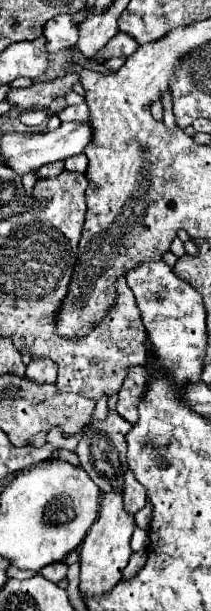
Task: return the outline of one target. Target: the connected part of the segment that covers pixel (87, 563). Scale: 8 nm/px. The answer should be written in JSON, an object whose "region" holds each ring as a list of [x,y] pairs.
{"region":[[[110,491],[102,495],[100,515],[94,525],[88,529],[82,545],[80,545],[80,591],[84,595],[98,595],[110,591],[120,579],[122,571],[130,559],[130,537],[136,529],[136,519],[124,507],[124,493]]]}

